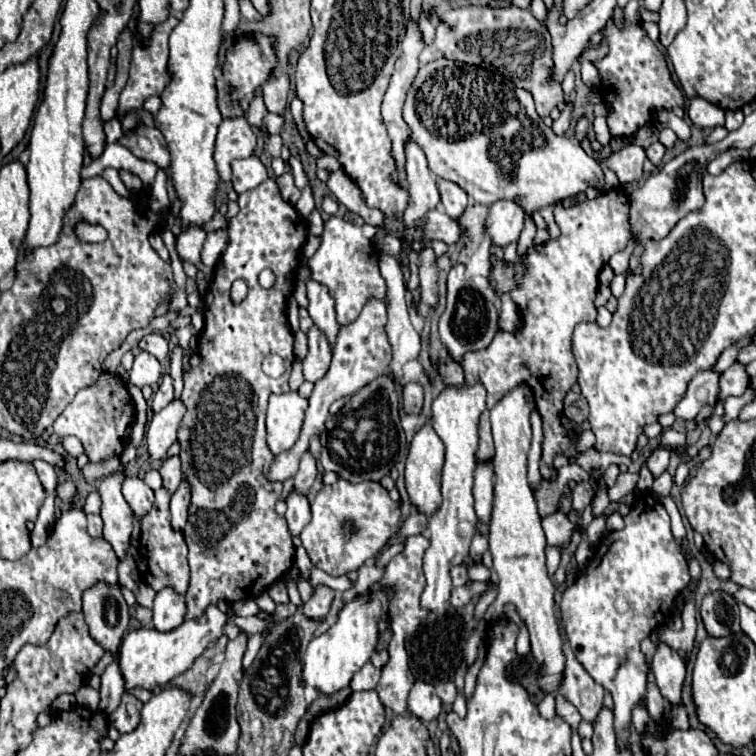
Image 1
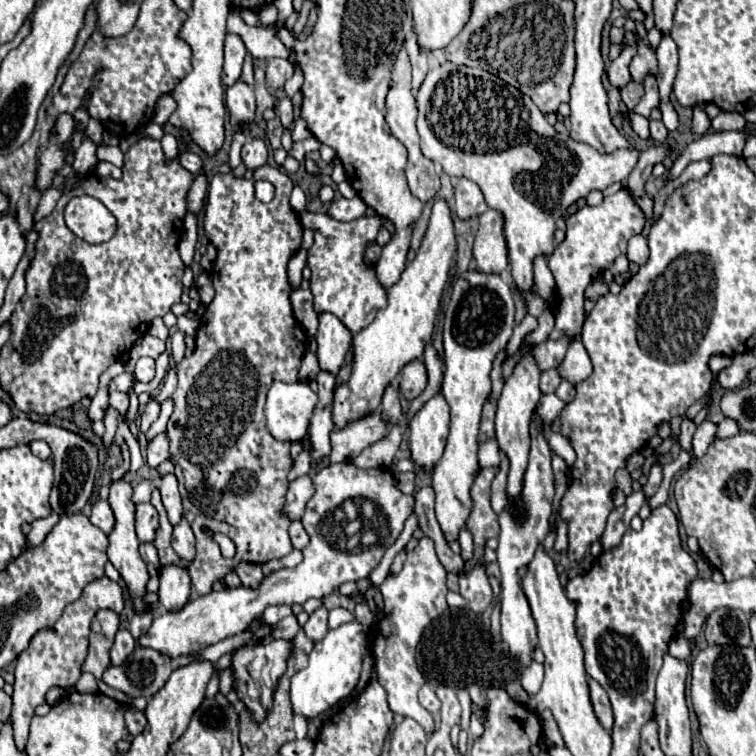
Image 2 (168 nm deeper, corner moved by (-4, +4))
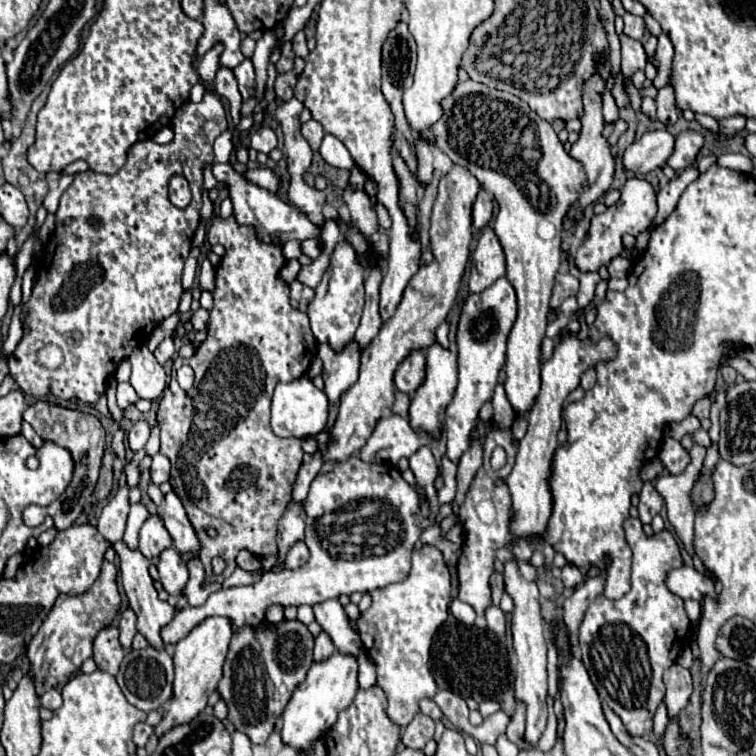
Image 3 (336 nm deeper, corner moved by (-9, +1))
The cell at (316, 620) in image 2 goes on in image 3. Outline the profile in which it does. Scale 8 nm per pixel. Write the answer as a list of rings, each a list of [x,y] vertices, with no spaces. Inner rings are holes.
[[[321,632],[321,634],[315,638],[315,662],[317,662],[317,660],[327,660],[333,652],[335,652],[333,642],[329,640],[329,636],[327,636],[325,632]]]

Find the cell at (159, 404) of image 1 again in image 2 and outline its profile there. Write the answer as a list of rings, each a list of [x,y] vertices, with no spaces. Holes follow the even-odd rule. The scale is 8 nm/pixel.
[[[150,401],[146,407],[144,407],[144,411],[142,411],[142,415],[140,415],[140,431],[148,431],[150,429],[150,425],[158,419],[158,415],[160,415],[160,403],[158,401]]]

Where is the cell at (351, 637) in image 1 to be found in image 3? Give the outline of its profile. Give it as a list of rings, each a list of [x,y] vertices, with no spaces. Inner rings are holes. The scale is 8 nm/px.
[[[335,652],[329,660],[315,662],[311,666],[305,682],[301,682],[295,688],[293,696],[289,698],[289,702],[281,714],[283,744],[291,746],[299,754],[311,750],[313,744],[317,740],[321,740],[321,736],[335,724],[339,712],[345,710],[353,702],[357,690],[359,690],[357,660],[353,656],[339,656],[339,652]]]

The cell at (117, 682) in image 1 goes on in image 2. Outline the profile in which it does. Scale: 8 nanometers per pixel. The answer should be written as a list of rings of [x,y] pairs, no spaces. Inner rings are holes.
[[[120,629],[116,633],[116,641],[110,649],[110,659],[112,659],[112,665],[122,665],[126,661],[128,655],[132,655],[132,649],[136,647],[136,641],[134,637],[130,635],[130,631],[126,629]]]

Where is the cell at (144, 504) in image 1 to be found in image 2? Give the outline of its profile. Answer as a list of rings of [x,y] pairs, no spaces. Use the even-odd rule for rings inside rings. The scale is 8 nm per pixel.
[[[152,503],[136,505],[136,535],[144,543],[154,541],[154,533],[158,529],[158,513]]]

